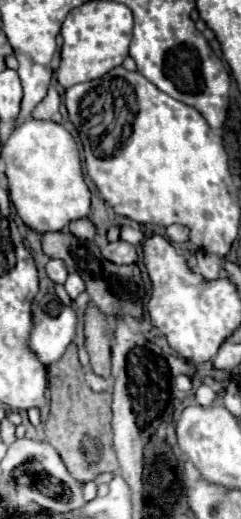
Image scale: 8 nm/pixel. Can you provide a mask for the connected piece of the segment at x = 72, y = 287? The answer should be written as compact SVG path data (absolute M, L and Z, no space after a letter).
M70 272L70 274L68 274L68 280L64 282L64 288L66 288L68 296L74 300L80 292L84 292L84 280L80 278L78 272Z

